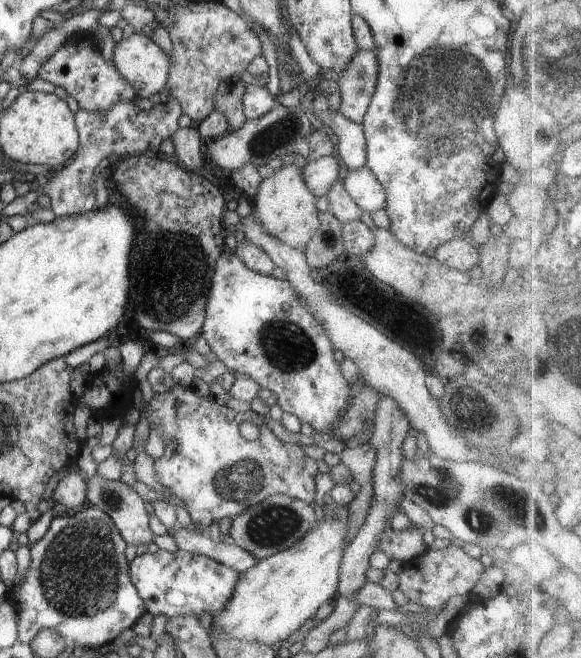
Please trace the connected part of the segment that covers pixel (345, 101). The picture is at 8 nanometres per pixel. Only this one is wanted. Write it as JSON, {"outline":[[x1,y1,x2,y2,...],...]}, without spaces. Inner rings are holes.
{"outline":[[359,49,337,81,341,94,339,111,355,123,362,124,379,78,376,49]]}

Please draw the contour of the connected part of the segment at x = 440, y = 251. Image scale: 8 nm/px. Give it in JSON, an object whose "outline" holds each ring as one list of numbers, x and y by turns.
{"outline":[[468,236,456,237,442,246,439,246,434,253,434,258,451,269,463,273,469,271,479,264,479,254,481,252,472,245]]}

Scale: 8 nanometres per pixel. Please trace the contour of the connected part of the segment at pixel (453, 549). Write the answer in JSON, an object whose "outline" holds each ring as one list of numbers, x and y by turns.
{"outline":[[450,544,439,550,430,549,410,562,405,562,398,574,399,589,411,602,430,609,443,609,450,598,470,595,470,590,480,580,484,569,480,561,464,552,462,547]]}

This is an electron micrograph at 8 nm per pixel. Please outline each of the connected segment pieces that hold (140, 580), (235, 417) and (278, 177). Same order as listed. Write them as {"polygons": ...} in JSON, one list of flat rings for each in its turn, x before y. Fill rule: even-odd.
{"polygons":[[[152,547,129,562,130,580,142,597,147,612,169,618,190,613,200,618,203,612,211,612,212,616,219,613,230,600,239,574,215,560,180,549,171,553]],[[174,385,170,390,167,390,162,394,154,394,151,402,147,406,148,408,148,420,151,426,159,426,163,432,163,439,165,440,165,451,160,458,157,458,154,461,155,472,157,476,157,480,164,486,164,488,168,488,172,495,181,498,186,503,186,508,191,516,191,526,198,529,201,529,204,533,208,533,208,527,212,524,212,522,216,522,216,524,220,524,224,518,236,518,239,514,242,514,246,509,249,509,251,506,262,502,265,498,268,498,270,495,281,494,286,495,310,505,313,502,315,494,316,494,316,476,318,476,318,472,321,469,321,465,306,456,302,450,301,446,285,443,280,441,275,435,274,432,271,432,270,427,266,424,265,418,258,415,254,411,250,410,245,413,239,413,229,408,227,405,219,404,216,399,212,396,209,397,200,397,198,396,190,387,186,388,180,385],[252,421,258,428,260,429,260,436,255,441,246,440,239,431,239,426,242,422]],[[284,165,280,167,280,170,277,170,272,177,263,179,259,184,258,190,253,196,253,200,251,200,253,209,252,214,259,219,264,232,276,237,280,242,283,242,292,248,304,249,310,242,310,239,316,234,321,223,319,219,320,211,315,206,316,201,317,198,315,194,312,194,306,186,301,168,298,168,295,165]]]}

